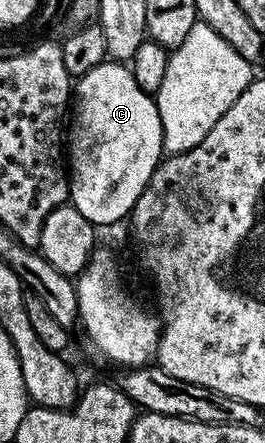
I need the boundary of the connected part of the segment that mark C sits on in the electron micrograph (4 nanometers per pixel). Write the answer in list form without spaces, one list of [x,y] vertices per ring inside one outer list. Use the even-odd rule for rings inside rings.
[[[107,59],[77,78],[76,109],[77,105],[78,114],[72,117],[74,130],[68,133],[69,204],[95,227],[125,222],[164,157],[158,102],[142,90],[125,64]]]

